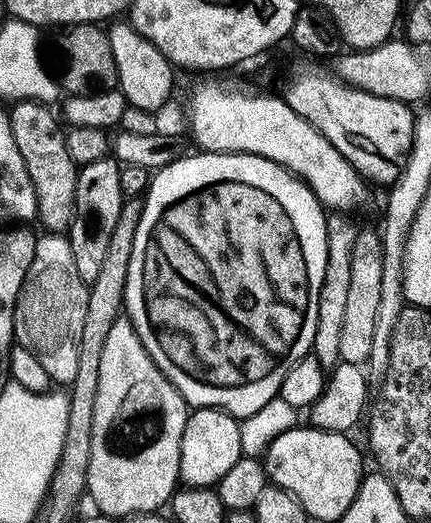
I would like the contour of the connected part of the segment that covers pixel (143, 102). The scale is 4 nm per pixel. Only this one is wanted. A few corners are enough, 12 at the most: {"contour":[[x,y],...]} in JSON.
{"contour":[[127,21],[106,30],[115,85],[129,106],[160,112],[174,67]]}

